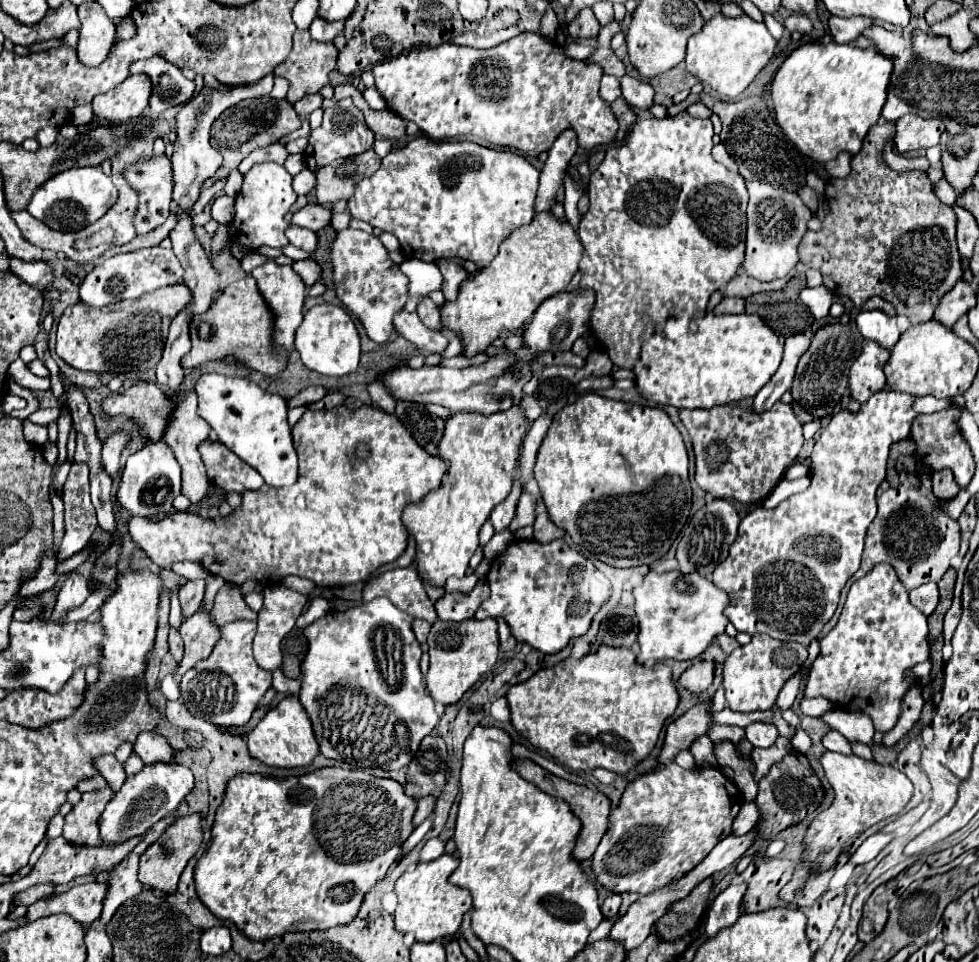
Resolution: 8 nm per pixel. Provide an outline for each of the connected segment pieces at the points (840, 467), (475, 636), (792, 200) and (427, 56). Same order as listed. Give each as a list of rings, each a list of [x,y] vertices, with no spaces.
[[[883,389],[871,395],[867,405],[861,405],[857,413],[851,413],[849,409],[839,409],[831,417],[811,453],[809,489],[787,497],[779,507],[771,511],[759,505],[747,517],[743,517],[739,523],[737,539],[729,549],[729,557],[713,571],[715,587],[723,589],[731,599],[725,615],[737,631],[749,635],[767,633],[773,639],[797,641],[805,647],[821,633],[823,625],[833,617],[837,609],[841,589],[859,569],[865,531],[877,515],[875,491],[885,479],[891,443],[909,439],[911,425],[917,415],[937,413],[953,407],[959,405],[947,399],[935,399],[931,395],[911,397],[907,393],[891,393]]]
[[[465,619],[461,623],[455,623],[455,621],[435,621],[433,627],[431,627],[431,633],[429,633],[429,657],[431,657],[431,667],[425,675],[425,683],[427,683],[427,689],[429,689],[429,695],[437,701],[437,703],[443,703],[443,705],[451,705],[451,703],[457,703],[465,691],[469,691],[489,669],[493,669],[493,665],[497,663],[499,659],[499,635],[497,635],[497,623],[495,619]]]
[[[747,181],[747,189],[749,189],[749,207],[747,207],[749,223],[747,223],[747,249],[743,269],[749,277],[759,281],[773,281],[785,277],[799,261],[797,245],[807,231],[811,211],[797,193],[775,189],[759,181]]]
[[[521,33],[493,49],[471,49],[451,43],[435,49],[413,49],[407,55],[375,65],[373,75],[375,87],[385,97],[387,107],[403,119],[413,121],[433,139],[473,135],[493,145],[521,149],[527,155],[537,157],[541,151],[549,151],[557,135],[567,127],[577,131],[579,147],[583,149],[611,143],[617,133],[617,119],[609,105],[599,97],[601,67],[567,59],[561,45],[555,45],[537,33]]]

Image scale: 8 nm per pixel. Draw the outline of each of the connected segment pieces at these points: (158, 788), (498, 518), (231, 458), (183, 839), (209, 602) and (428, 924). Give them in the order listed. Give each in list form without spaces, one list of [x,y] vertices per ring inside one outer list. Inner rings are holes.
[[[175,761],[171,765],[167,763],[145,765],[139,773],[127,777],[117,795],[107,803],[99,821],[103,841],[107,845],[113,845],[149,831],[159,819],[173,813],[179,807],[179,803],[185,801],[191,789],[193,789],[193,773],[187,767]]]
[[[515,479],[515,481],[513,481],[513,489],[511,489],[509,497],[507,497],[503,503],[499,503],[499,505],[493,509],[491,517],[489,517],[489,519],[491,519],[491,523],[493,523],[493,527],[495,527],[497,531],[505,531],[505,529],[509,527],[509,523],[513,521],[515,511],[517,511],[519,495],[521,495],[521,485],[519,485],[519,481]]]
[[[207,439],[199,451],[209,479],[225,491],[241,493],[245,489],[259,489],[264,484],[261,475],[245,461],[239,461],[221,441]]]
[[[189,813],[185,817],[179,817],[175,823],[171,823],[159,841],[147,847],[143,857],[139,857],[139,881],[147,885],[153,891],[161,891],[163,895],[171,895],[177,889],[177,881],[181,871],[185,869],[187,861],[197,853],[199,845],[203,841],[201,835],[201,817],[195,813]]]
[[[209,575],[207,577],[207,589],[205,589],[205,597],[203,597],[203,605],[201,605],[201,611],[211,611],[213,603],[215,603],[215,595],[217,591],[225,585],[225,581],[217,575]]]
[[[443,853],[435,861],[417,863],[415,869],[405,871],[395,883],[395,893],[399,897],[399,905],[395,911],[395,929],[401,933],[415,933],[417,941],[429,943],[449,935],[455,935],[461,927],[463,915],[471,909],[473,897],[461,887],[449,883],[451,873],[459,867],[459,859],[455,855]]]

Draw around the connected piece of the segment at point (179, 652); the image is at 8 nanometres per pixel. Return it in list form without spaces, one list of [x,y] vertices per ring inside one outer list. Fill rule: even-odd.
[[[171,629],[171,633],[169,633],[169,651],[175,657],[175,661],[181,661],[181,657],[183,657],[183,639],[181,639],[181,633],[177,629]]]

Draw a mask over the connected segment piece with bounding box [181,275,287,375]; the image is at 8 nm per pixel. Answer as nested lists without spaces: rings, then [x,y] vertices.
[[[251,275],[245,279],[231,283],[223,293],[213,297],[211,307],[203,315],[195,315],[189,325],[191,335],[191,351],[183,357],[181,365],[185,369],[199,367],[209,361],[221,361],[225,357],[235,357],[249,369],[261,371],[265,375],[277,375],[285,369],[287,357],[281,349],[271,347],[271,331],[273,331],[273,315],[267,309],[257,283]]]

